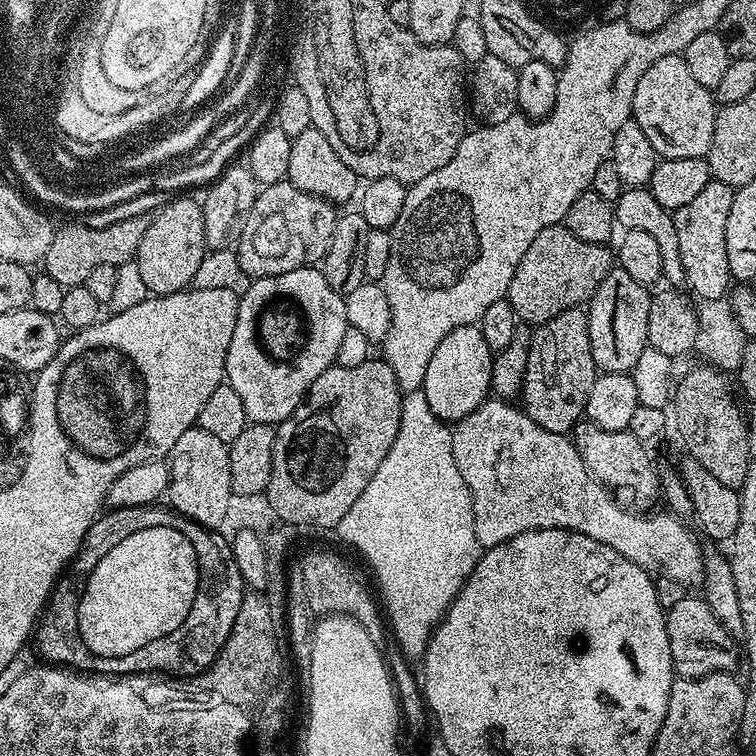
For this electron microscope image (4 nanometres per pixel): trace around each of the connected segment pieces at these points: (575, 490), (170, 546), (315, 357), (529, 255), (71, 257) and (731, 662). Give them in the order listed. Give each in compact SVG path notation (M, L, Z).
M489 398L483 404L479 404L466 419L455 421L452 428L452 449L454 450L454 462L458 462L458 470L462 473L462 478L466 482L466 486L472 492L472 509L476 515L476 537L481 549L487 550L493 548L510 538L514 538L518 534L526 534L530 530L538 530L539 528L569 528L571 532L581 532L598 542L602 542L606 546L610 546L614 550L618 550L618 554L630 558L630 562L642 566L649 574L655 574L657 577L665 576L666 578L674 578L686 586L692 586L692 584L699 585L703 581L705 549L703 547L700 548L695 534L684 525L687 523L681 517L673 515L668 510L662 510L662 512L660 512L661 510L656 510L651 514L641 514L618 503L615 496L604 485L593 478L586 466L586 462L580 457L579 448L576 447L575 443L565 433L542 430L542 426L538 426L538 422L531 420L528 413L517 407L515 403L499 398Z
M154 526L138 530L114 546L93 568L88 580L82 584L77 612L77 630L82 643L93 657L105 656L115 662L122 654L134 654L158 638L166 638L190 614L194 598L198 595L198 560L194 546L181 533L169 526Z
M319 267L295 268L286 274L253 279L240 296L238 318L234 322L234 334L230 338L224 367L226 382L236 391L238 398L242 398L249 421L275 426L290 418L318 374L336 364L338 345L349 326L344 296L332 289Z
M563 223L555 224L539 232L534 242L530 242L526 254L522 254L522 262L518 262L514 270L514 278L510 278L506 298L510 306L514 306L517 321L528 326L539 326L550 322L550 318L562 314L562 310L587 305L598 290L602 278L606 278L606 274L614 267L614 252L610 249L611 247L603 244L582 242L582 238L574 238L574 234L570 234L570 230L564 227Z
M124 214L113 224L104 224L101 228L95 228L92 224L68 224L65 228L57 227L52 233L52 241L50 242L50 250L46 250L42 261L43 275L54 278L54 282L61 284L66 288L79 288L86 282L86 278L90 278L90 270L94 270L94 266L114 266L119 268L122 264L127 264L133 259L138 250L139 242L146 233L147 227L150 226L152 216L148 214Z
M685 594L682 602L678 602L676 605L666 609L664 621L666 622L668 641L670 642L672 671L679 679L693 680L715 672L732 672L739 660L741 663L742 648L737 637L731 636L726 630L726 626L722 626L722 622L718 622L714 610L710 610L710 606L699 595Z

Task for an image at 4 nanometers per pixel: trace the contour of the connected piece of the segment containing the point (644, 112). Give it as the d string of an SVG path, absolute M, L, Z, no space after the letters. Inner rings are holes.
M683 55L667 56L658 58L658 62L654 62L654 66L642 74L638 90L634 90L631 119L642 126L657 157L666 160L698 158L707 157L710 150L717 111L713 93L691 76Z

